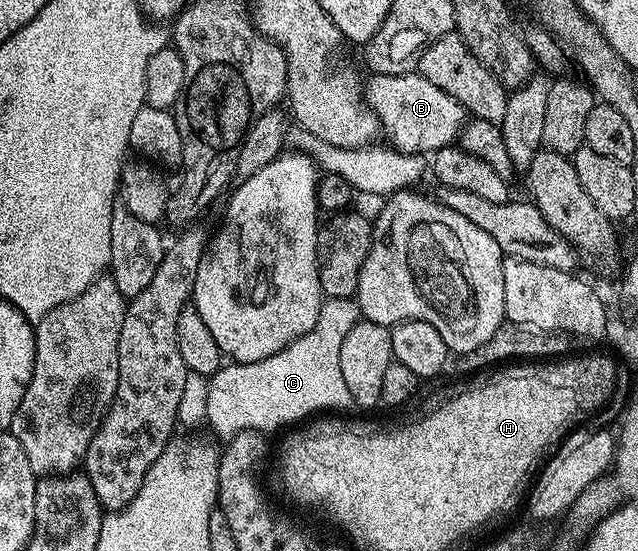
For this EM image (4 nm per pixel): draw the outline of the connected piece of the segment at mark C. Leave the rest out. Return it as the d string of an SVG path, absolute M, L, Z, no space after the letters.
M331 298L321 303L321 314L317 317L317 322L310 328L309 331L302 336L302 338L296 338L289 345L283 347L277 354L271 355L269 358L264 358L258 362L242 362L240 364L225 364L216 374L212 375L208 379L206 375L188 371L184 380L183 393L180 396L179 408L177 409L178 423L183 427L185 426L197 426L206 416L209 417L209 426L217 434L225 434L224 436L232 436L243 432L244 430L259 430L262 432L268 431L268 426L289 426L300 423L302 420L308 419L310 416L316 415L318 412L341 412L345 405L350 405L351 399L349 397L349 389L347 384L343 380L343 372L341 371L341 349L343 348L343 340L347 336L347 332L351 332L351 328L362 317L361 307L357 305L353 298Z

